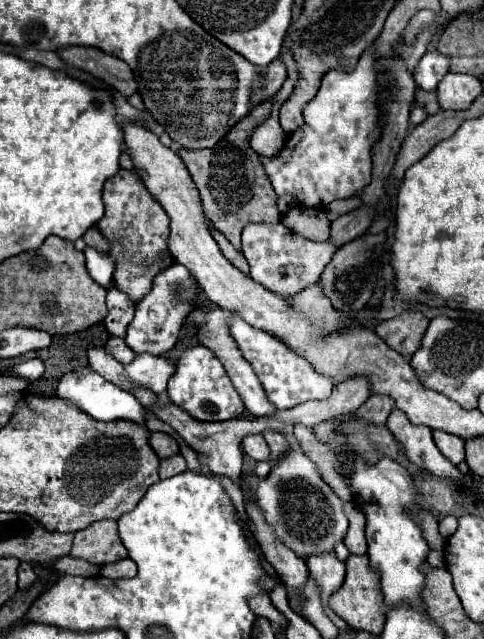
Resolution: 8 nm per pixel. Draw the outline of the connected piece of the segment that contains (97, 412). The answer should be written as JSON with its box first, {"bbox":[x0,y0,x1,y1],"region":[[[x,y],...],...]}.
{"bbox":[57,367,147,425],"region":[[[87,367],[77,377],[69,375],[69,373],[63,375],[59,379],[59,385],[57,385],[57,397],[63,399],[65,403],[69,403],[71,407],[77,407],[77,409],[85,411],[87,415],[91,415],[97,421],[125,419],[125,421],[133,421],[137,425],[145,425],[147,411],[141,407],[141,403],[137,403],[137,397],[129,391],[121,391],[117,385],[105,381],[101,375],[97,375],[95,371],[91,371]]]}

